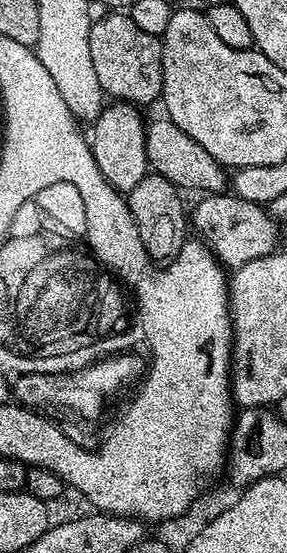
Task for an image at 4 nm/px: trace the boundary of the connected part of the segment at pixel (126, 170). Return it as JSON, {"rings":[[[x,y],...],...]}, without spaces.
{"rings":[[[111,102],[104,107],[102,114],[90,125],[89,143],[97,170],[105,182],[113,185],[124,194],[131,192],[141,178],[149,175],[145,138],[147,124],[138,107],[130,102]]]}

